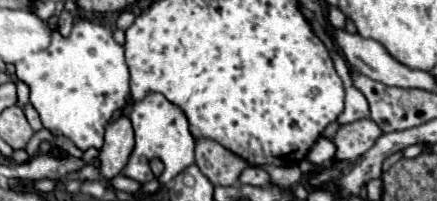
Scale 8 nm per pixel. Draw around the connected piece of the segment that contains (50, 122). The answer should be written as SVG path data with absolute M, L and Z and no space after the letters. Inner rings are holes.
M80 19L80 21L76 21L74 27L72 27L72 33L70 33L68 37L64 37L64 35L58 31L58 23L56 23L56 21L50 23L50 29L52 29L52 41L50 41L48 49L38 51L38 53L34 53L30 59L24 59L24 61L16 63L16 79L22 81L22 83L26 83L26 85L30 87L30 103L32 103L32 107L38 111L38 115L40 115L40 119L42 119L42 125L44 125L52 135L68 137L80 151L88 151L90 147L96 147L96 149L100 151L102 145L104 145L104 129L106 129L108 121L110 121L112 115L126 103L126 77L128 77L128 67L126 67L126 63L124 63L124 47L114 41L112 31L110 31L108 27L104 27L102 23L98 23L98 21L94 21L94 19Z

